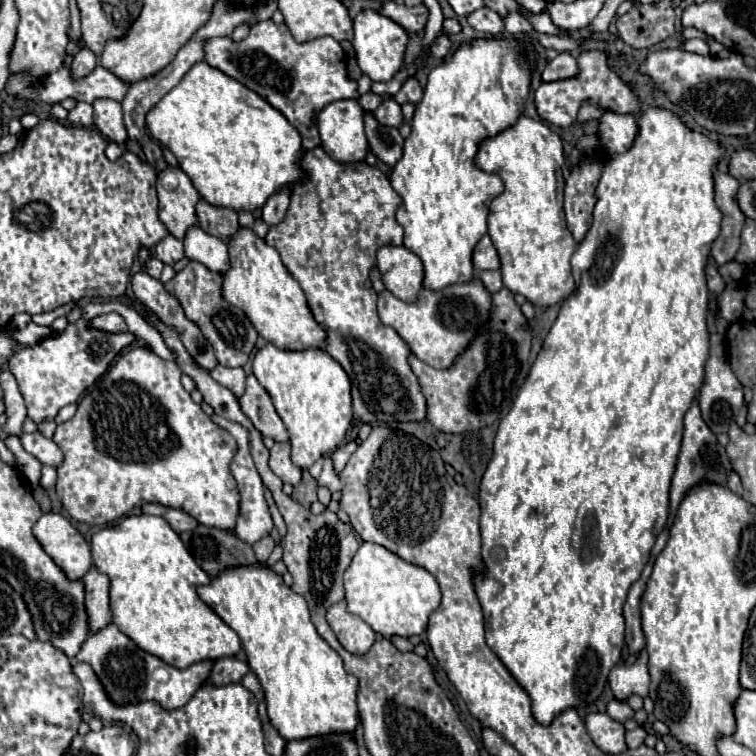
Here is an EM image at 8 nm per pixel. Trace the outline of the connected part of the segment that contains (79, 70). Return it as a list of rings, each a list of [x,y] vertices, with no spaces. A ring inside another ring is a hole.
[[[87,46],[81,48],[81,50],[73,56],[73,62],[71,62],[73,78],[83,78],[83,76],[87,76],[95,66],[97,66],[97,56],[95,56]]]

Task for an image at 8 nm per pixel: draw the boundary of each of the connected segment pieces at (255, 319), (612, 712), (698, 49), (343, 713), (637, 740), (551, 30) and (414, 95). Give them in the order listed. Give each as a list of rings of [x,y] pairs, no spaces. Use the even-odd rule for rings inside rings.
[[[239,228],[233,238],[227,240],[229,270],[223,274],[225,300],[245,310],[253,328],[267,342],[277,348],[301,350],[301,348],[325,348],[325,330],[313,318],[305,294],[297,280],[287,272],[277,250],[267,246],[251,228]]]
[[[611,700],[611,702],[607,704],[607,714],[609,714],[613,720],[617,720],[617,722],[625,722],[625,720],[633,718],[633,714],[635,714],[635,712],[629,708],[629,704],[627,704],[627,702]]]
[[[691,38],[691,40],[687,40],[683,44],[683,48],[687,52],[695,52],[695,54],[709,54],[709,46],[707,46],[707,42],[703,38]]]
[[[237,566],[221,570],[209,584],[197,588],[199,598],[213,608],[227,626],[231,626],[247,654],[249,668],[257,674],[267,702],[271,724],[285,740],[301,740],[329,732],[353,732],[359,720],[357,710],[357,678],[347,674],[339,654],[317,634],[305,598],[295,594],[279,574],[269,566]]]
[[[639,726],[639,728],[635,728],[635,730],[631,730],[631,732],[627,732],[627,734],[625,734],[627,746],[629,746],[629,748],[639,748],[639,746],[643,744],[645,736],[647,736],[647,732],[645,732],[641,726]]]
[[[523,6],[519,8],[519,12],[523,14],[523,18],[527,18],[527,20],[529,20],[529,24],[531,24],[531,26],[533,26],[537,32],[545,32],[545,34],[567,34],[567,32],[559,32],[559,30],[553,26],[551,16],[549,16],[547,12],[533,16],[533,14],[529,14],[529,12],[527,12]]]
[[[409,78],[405,84],[403,84],[403,88],[393,96],[393,100],[397,102],[397,104],[415,104],[415,102],[419,102],[421,100],[421,96],[423,96],[423,90],[421,90],[421,84],[417,82],[417,78]]]

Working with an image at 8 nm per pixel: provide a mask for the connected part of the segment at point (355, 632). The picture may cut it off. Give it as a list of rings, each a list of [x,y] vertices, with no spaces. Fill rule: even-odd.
[[[345,600],[333,604],[327,610],[327,622],[337,634],[343,648],[349,650],[351,654],[365,654],[375,642],[373,628],[365,624],[359,616],[347,612]]]

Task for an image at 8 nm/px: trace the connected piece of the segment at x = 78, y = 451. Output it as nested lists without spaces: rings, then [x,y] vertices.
[[[151,348],[125,350],[117,358],[113,368],[109,368],[109,372],[85,392],[85,396],[77,404],[75,416],[69,422],[63,422],[63,424],[57,426],[53,442],[65,454],[63,464],[57,468],[57,498],[63,504],[65,512],[73,520],[89,524],[89,526],[103,526],[103,524],[111,524],[111,522],[127,516],[133,508],[141,508],[147,502],[157,502],[157,504],[187,512],[189,516],[193,516],[203,526],[215,526],[215,528],[221,528],[221,530],[233,530],[235,528],[235,522],[237,522],[237,516],[239,516],[239,490],[237,490],[237,484],[235,484],[235,480],[231,476],[229,464],[231,464],[231,460],[233,460],[233,456],[237,452],[237,442],[227,430],[223,430],[217,424],[213,424],[211,418],[201,410],[201,406],[191,400],[189,392],[185,392],[185,388],[181,386],[181,376],[183,374],[181,374],[181,370],[179,370],[179,366],[175,362],[161,360],[155,352],[151,352]]]

